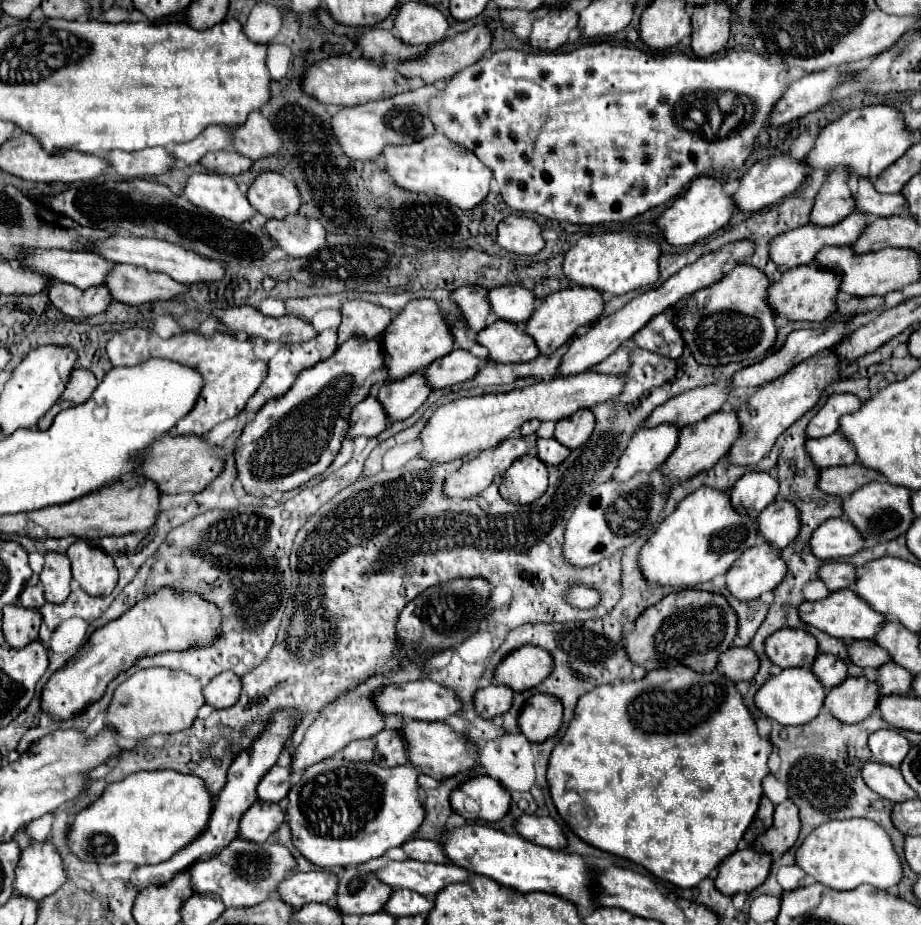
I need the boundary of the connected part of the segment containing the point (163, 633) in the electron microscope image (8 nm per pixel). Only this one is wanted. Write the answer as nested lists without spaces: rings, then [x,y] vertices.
[[[160,589],[152,597],[138,601],[116,621],[96,629],[84,647],[48,679],[42,689],[40,707],[52,721],[66,721],[98,701],[104,695],[106,685],[120,673],[128,671],[140,657],[158,655],[162,651],[184,651],[194,643],[206,645],[218,635],[218,625],[220,613],[212,603],[198,595],[178,595],[172,589]]]

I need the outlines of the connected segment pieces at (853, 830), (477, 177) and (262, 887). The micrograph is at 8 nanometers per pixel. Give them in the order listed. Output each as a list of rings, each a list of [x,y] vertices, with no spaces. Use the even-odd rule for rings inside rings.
[[[864,819],[828,821],[816,827],[814,833],[798,847],[796,865],[818,883],[836,891],[852,891],[864,883],[876,889],[888,889],[898,885],[902,879],[902,863],[894,853],[890,837],[880,829],[880,825]]]
[[[434,133],[412,145],[384,147],[380,165],[400,189],[412,193],[436,193],[438,197],[444,197],[450,205],[456,205],[460,209],[472,209],[482,203],[490,191],[492,181],[492,171],[470,149],[448,141],[448,137],[440,133]]]
[[[234,839],[216,857],[194,863],[190,867],[190,883],[196,893],[220,895],[226,907],[252,907],[268,899],[276,891],[276,885],[294,869],[294,865],[296,863],[284,845],[272,841],[248,843]]]

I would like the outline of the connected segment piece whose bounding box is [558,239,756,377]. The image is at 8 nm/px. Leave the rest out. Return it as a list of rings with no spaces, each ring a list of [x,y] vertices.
[[[740,239],[740,241],[734,241],[734,243],[726,243],[722,245],[718,251],[712,251],[708,255],[702,255],[698,261],[686,265],[684,269],[680,269],[676,275],[672,275],[668,281],[660,283],[658,287],[634,297],[630,303],[626,303],[620,311],[608,315],[608,317],[602,317],[598,319],[590,329],[588,333],[580,335],[580,337],[574,337],[572,339],[572,345],[568,347],[566,355],[562,357],[560,361],[560,367],[558,367],[558,375],[572,375],[572,373],[580,373],[584,369],[592,369],[596,363],[604,361],[610,353],[614,353],[626,339],[630,339],[638,329],[642,329],[654,315],[666,311],[668,307],[676,305],[678,301],[682,301],[684,297],[688,295],[694,295],[696,291],[700,289],[706,289],[710,287],[712,283],[720,281],[734,265],[740,265],[740,263],[746,263],[746,257],[752,257],[754,255],[754,247],[750,239]]]

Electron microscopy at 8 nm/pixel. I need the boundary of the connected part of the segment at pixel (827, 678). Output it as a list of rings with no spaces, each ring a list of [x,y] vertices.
[[[820,653],[812,663],[812,673],[824,685],[824,689],[832,689],[846,679],[846,663],[834,655]]]

